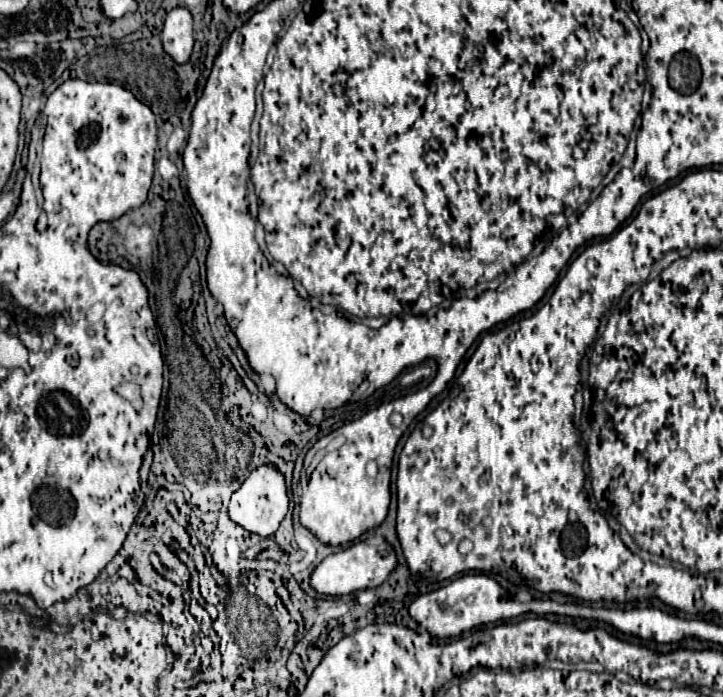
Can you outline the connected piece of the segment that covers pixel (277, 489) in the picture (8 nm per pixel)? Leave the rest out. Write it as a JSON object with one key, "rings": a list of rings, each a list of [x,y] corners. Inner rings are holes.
{"rings":[[[263,465],[251,471],[249,479],[245,479],[239,491],[233,493],[231,503],[229,503],[229,515],[235,523],[239,523],[247,531],[257,533],[261,537],[269,537],[279,529],[279,523],[283,521],[287,513],[287,505],[289,505],[289,497],[287,497],[283,475],[273,465]]]}

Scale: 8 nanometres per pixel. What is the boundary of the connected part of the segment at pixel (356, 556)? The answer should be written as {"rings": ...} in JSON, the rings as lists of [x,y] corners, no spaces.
{"rings":[[[361,541],[351,545],[349,549],[325,557],[311,573],[311,587],[321,595],[349,595],[359,589],[379,587],[391,575],[395,565],[397,565],[395,551],[387,541],[383,541],[381,545],[369,545]]]}

